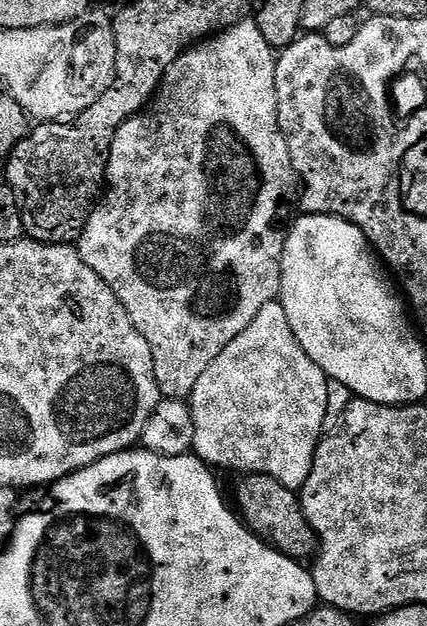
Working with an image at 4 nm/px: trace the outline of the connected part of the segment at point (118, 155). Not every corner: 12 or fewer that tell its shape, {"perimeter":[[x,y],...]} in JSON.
{"perimeter":[[276,50],[183,52],[110,147],[80,258],[196,382],[278,300]]}

